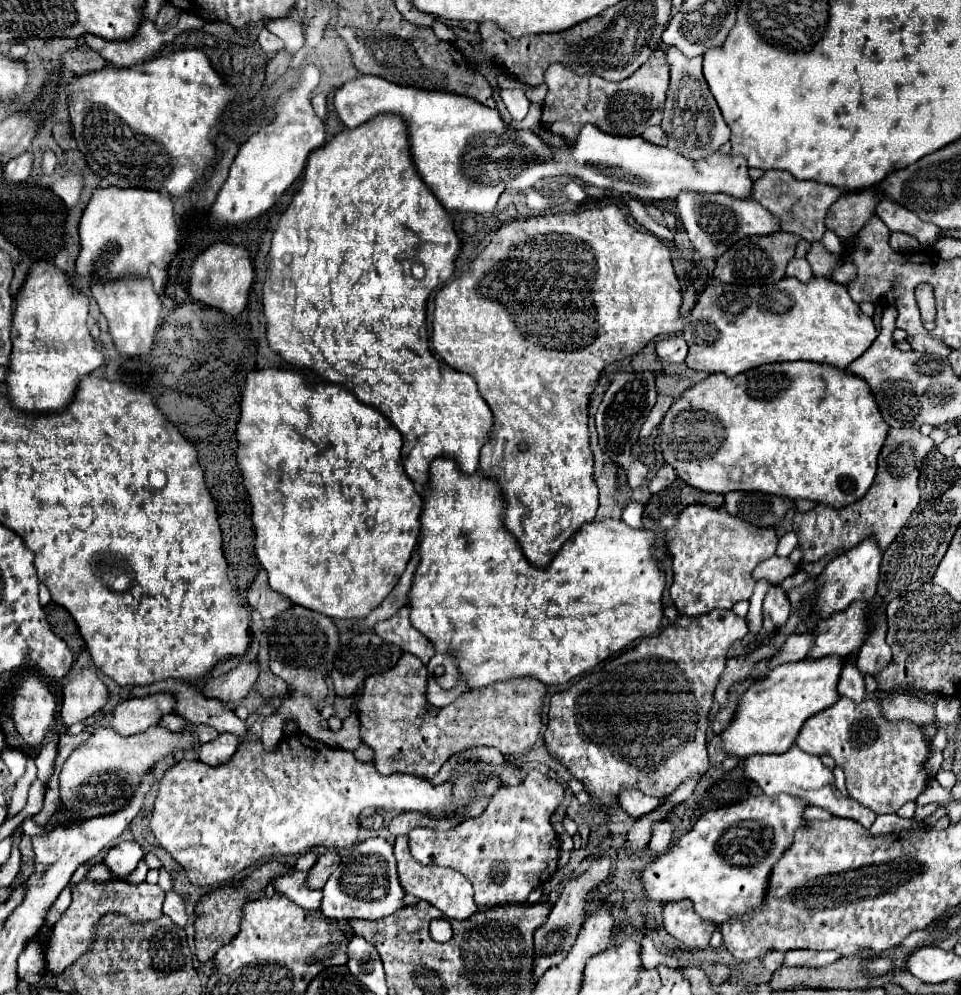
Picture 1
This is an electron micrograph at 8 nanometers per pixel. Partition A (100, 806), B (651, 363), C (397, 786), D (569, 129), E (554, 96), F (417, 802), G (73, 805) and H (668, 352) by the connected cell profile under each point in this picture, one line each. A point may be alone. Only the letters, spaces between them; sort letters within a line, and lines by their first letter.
A G
B
C F
D E
H

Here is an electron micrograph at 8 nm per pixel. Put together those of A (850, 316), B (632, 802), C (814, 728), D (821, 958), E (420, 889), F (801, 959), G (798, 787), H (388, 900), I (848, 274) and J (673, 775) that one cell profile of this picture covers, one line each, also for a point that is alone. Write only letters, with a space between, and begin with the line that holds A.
A
B
C
D F
E
G
H
I
J

